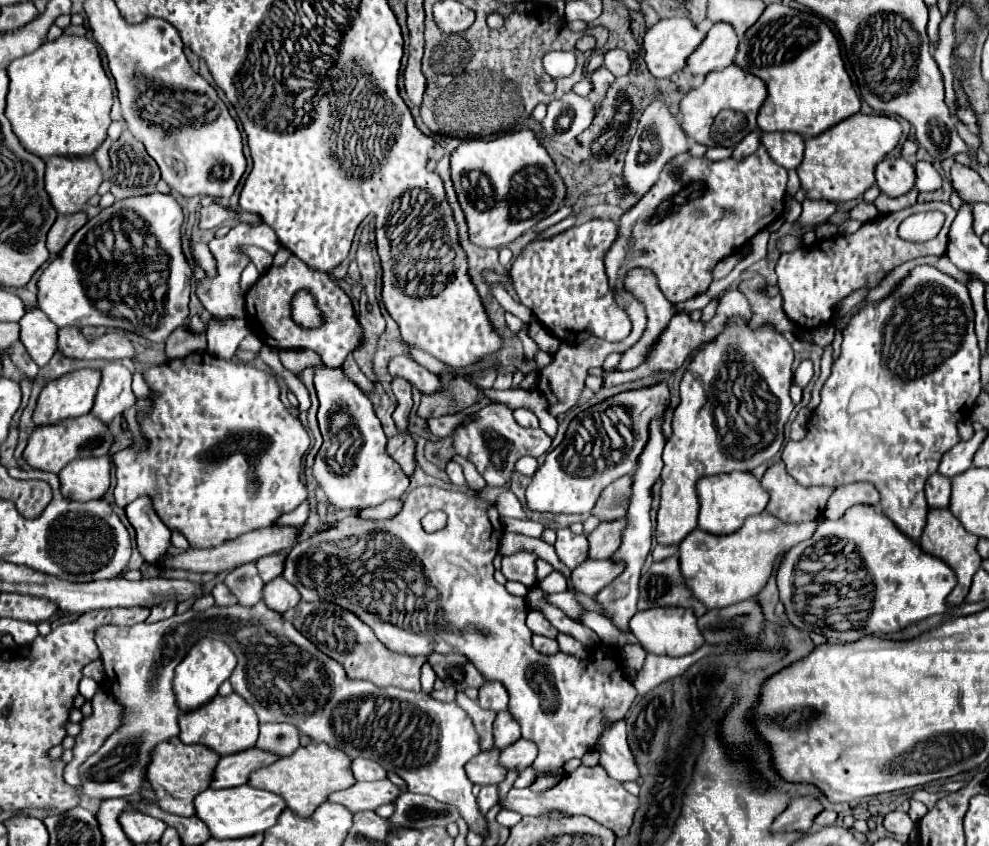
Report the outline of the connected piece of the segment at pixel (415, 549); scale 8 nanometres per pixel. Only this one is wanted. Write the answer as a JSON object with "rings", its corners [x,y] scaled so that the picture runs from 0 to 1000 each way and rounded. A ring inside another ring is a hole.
{"rings":[[[425,574],[411,586],[404,608],[394,615],[368,615],[356,608],[299,643],[289,660],[285,681],[303,697],[305,709],[336,709],[358,723],[378,745],[382,757],[398,771],[413,775],[433,775],[437,771],[469,773],[491,804],[504,804],[512,811],[516,820],[514,839],[526,853],[528,872],[544,882],[542,910],[560,913],[568,908],[572,898],[601,887],[609,865],[633,846],[643,825],[643,816],[639,806],[631,801],[627,773],[619,764],[605,761],[590,780],[570,771],[552,775],[538,766],[538,747],[532,740],[532,709],[518,704],[499,686],[497,662],[504,655],[508,631],[510,624],[497,593],[463,579]],[[439,603],[451,605],[453,619],[449,626],[433,631],[425,612]]]}

